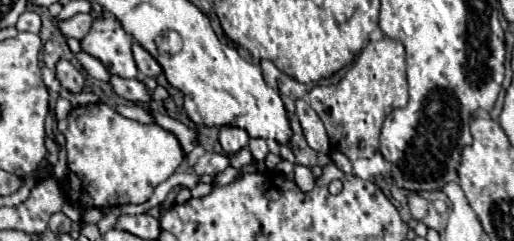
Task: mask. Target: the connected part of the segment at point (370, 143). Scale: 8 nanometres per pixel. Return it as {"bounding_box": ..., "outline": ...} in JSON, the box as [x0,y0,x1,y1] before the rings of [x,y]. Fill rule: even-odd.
{"bounding_box":[308,37,408,159],"outline":[[[384,37],[378,43],[368,43],[368,47],[356,57],[354,65],[346,77],[328,87],[312,87],[308,93],[312,109],[320,115],[334,151],[344,153],[348,159],[372,157],[378,153],[380,129],[384,117],[408,103],[408,83],[406,83],[406,61],[404,47],[400,41]]]}

